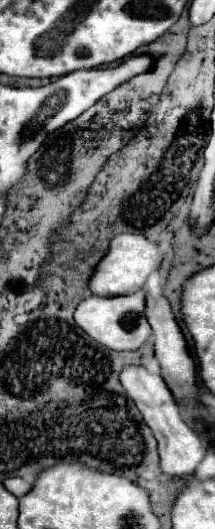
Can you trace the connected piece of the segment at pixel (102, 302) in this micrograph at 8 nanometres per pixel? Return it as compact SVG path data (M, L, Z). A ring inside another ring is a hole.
M140 289L132 295L122 295L122 297L92 295L76 307L74 319L100 345L106 345L108 349L114 349L114 351L134 351L152 333L148 319L144 317L144 305L146 305L146 291L144 289Z

